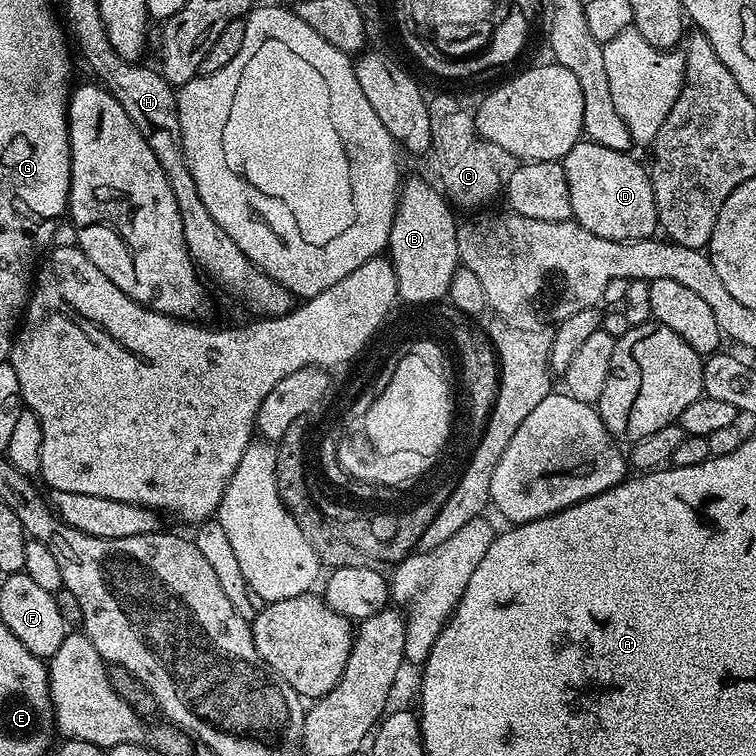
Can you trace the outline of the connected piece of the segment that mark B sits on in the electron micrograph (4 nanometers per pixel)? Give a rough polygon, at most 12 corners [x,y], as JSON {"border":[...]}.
{"border":[[403,181],[386,249],[408,304],[443,301],[457,213],[439,187]]}

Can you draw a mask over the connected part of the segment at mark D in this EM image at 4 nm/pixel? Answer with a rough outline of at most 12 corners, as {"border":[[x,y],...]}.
{"border":[[584,138],[563,158],[572,219],[611,240],[651,240],[652,178]]}

